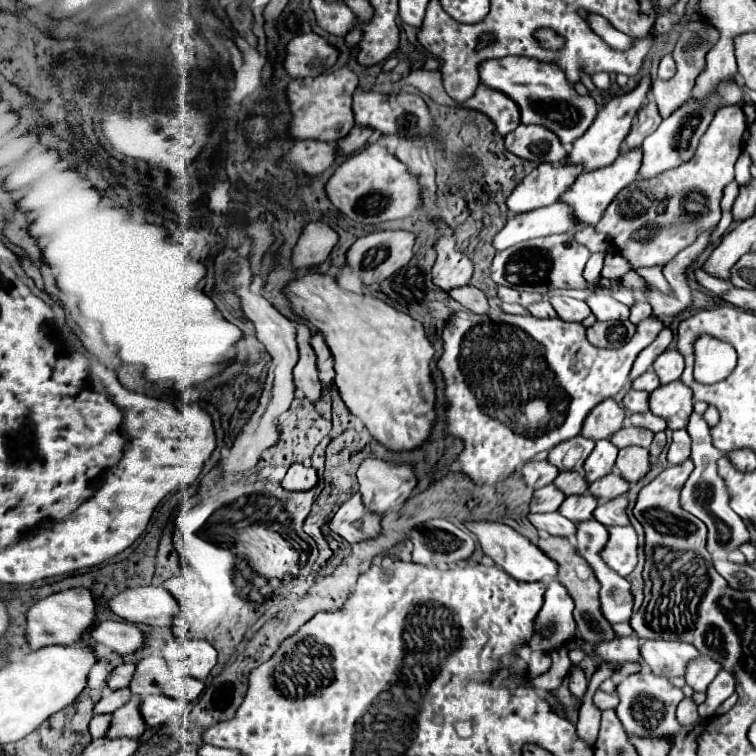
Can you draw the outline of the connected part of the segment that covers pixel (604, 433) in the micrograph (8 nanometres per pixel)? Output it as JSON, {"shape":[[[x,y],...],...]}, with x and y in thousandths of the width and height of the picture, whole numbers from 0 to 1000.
{"shape":[[[804,528],[804,530],[796,530],[794,536],[788,536],[772,562],[770,562],[770,570],[767,575],[770,578],[778,578],[778,581],[804,581],[807,575],[812,575],[825,560],[825,541],[820,533],[815,533],[812,528]]]}

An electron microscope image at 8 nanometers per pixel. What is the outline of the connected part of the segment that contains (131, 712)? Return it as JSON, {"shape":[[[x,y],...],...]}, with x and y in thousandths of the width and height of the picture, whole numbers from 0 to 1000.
{"shape":[[[183,927],[167,930],[161,938],[148,943],[148,956],[140,970],[143,978],[159,978],[159,975],[185,975],[190,970],[193,959],[188,954],[188,946],[183,943]]]}

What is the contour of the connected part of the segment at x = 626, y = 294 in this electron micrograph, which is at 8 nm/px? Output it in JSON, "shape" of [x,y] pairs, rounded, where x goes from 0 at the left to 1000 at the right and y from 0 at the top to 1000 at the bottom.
{"shape":[[[810,369],[810,372],[812,372],[810,393],[812,393],[812,396],[817,396],[820,401],[825,401],[825,403],[836,406],[836,403],[839,403],[839,398],[841,398],[841,388],[839,388],[836,382],[831,382],[831,380],[823,380],[823,377],[820,377],[820,372],[823,372],[823,369]]]}

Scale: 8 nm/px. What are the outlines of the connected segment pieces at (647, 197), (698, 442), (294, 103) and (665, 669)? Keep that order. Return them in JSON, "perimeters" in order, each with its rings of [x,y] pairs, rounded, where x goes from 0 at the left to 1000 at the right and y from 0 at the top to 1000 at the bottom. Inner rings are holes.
{"perimeters":[[[[981,142],[952,144],[929,179],[926,192],[913,213],[894,224],[884,224],[878,231],[860,237],[841,237],[804,271],[788,306],[804,308],[817,335],[828,340],[836,356],[881,351],[902,329],[915,324],[929,306],[937,306],[952,292],[955,250],[971,234],[971,216],[981,202],[981,179],[987,171],[987,155]]],[[[915,546],[913,560],[907,565],[910,575],[915,578],[915,612],[921,615],[921,620],[915,623],[915,628],[910,631],[905,647],[902,647],[902,671],[913,679],[918,679],[926,689],[934,692],[937,697],[937,729],[968,729],[974,726],[979,718],[987,718],[992,713],[989,700],[984,694],[984,689],[966,673],[963,668],[963,649],[958,636],[952,634],[952,628],[947,626],[947,610],[952,597],[942,589],[942,575],[939,575],[939,565],[931,557],[929,549]]],[[[452,89],[439,97],[426,97],[421,102],[407,104],[386,104],[378,128],[384,134],[384,144],[389,149],[384,179],[389,184],[426,184],[426,187],[450,187],[463,176],[468,163],[466,147],[466,123],[474,115],[474,102],[466,91]]],[[[852,848],[847,864],[860,888],[881,898],[902,896],[907,877],[923,869],[923,858],[902,848]]]]}

